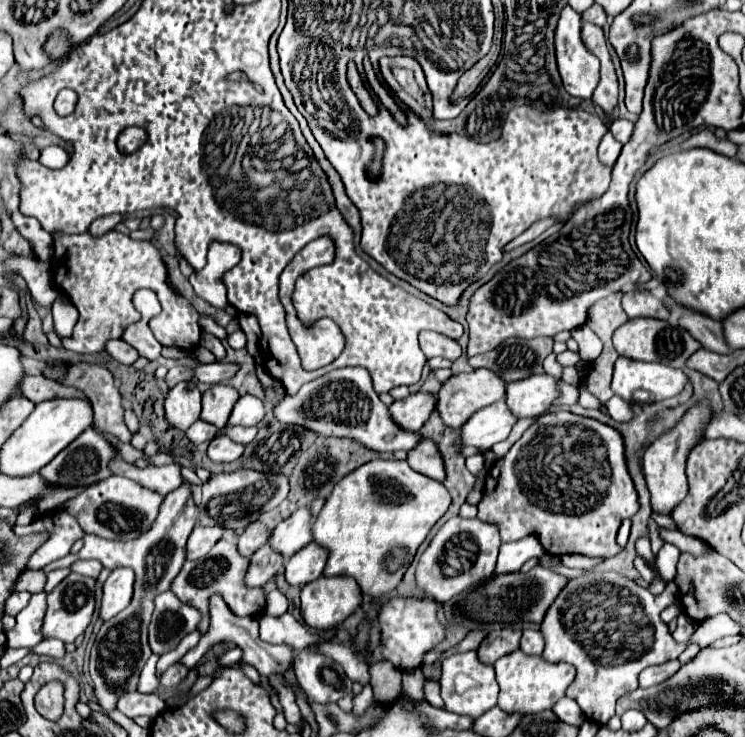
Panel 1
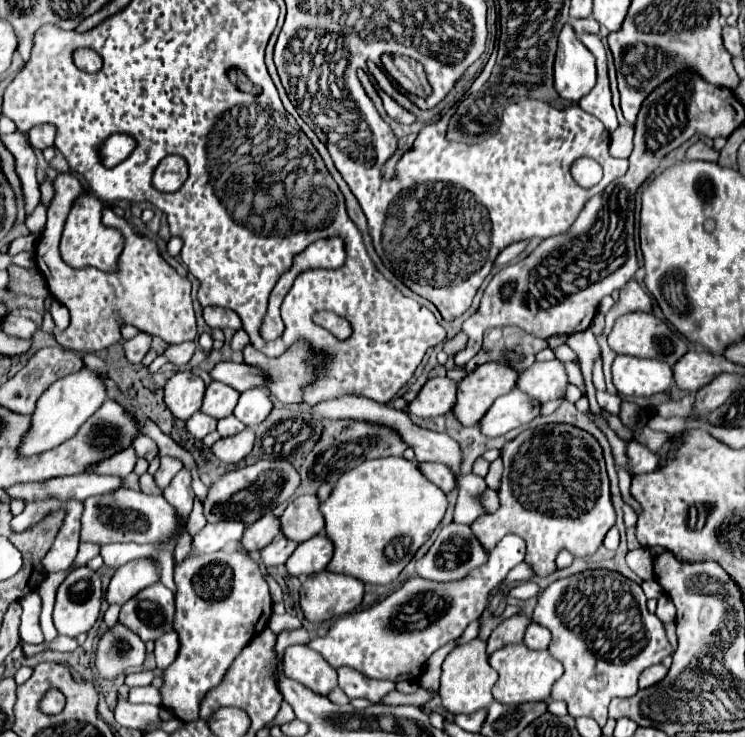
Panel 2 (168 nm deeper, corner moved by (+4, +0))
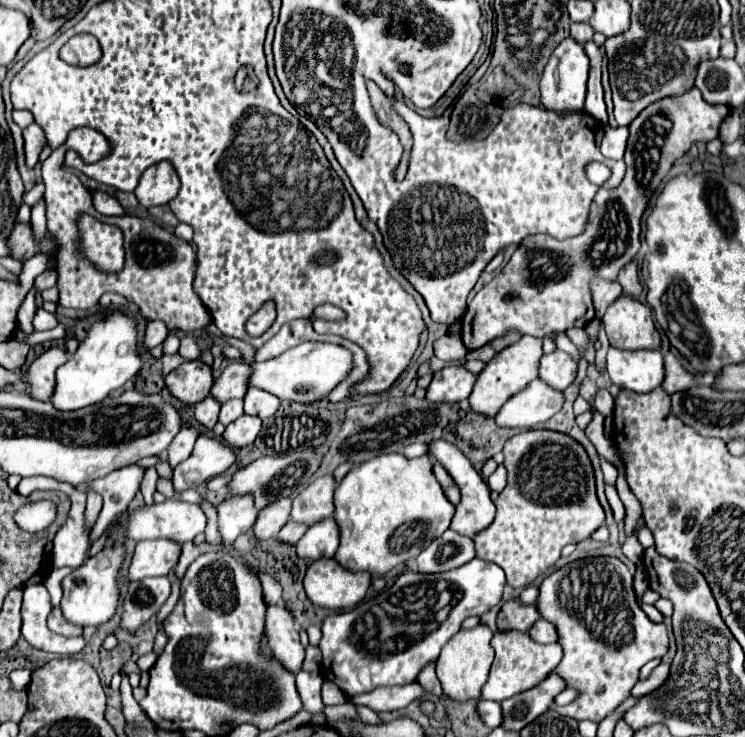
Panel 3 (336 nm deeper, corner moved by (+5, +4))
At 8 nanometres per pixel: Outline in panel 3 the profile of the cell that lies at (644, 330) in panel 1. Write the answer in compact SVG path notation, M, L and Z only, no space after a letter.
M617 297L603 315L607 339L617 349L661 349L651 309L635 297Z

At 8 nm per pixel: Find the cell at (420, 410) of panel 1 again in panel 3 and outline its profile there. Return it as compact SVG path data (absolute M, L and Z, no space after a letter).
M449 365L443 367L433 375L433 381L427 389L429 401L463 401L471 395L477 375L467 371L463 365Z

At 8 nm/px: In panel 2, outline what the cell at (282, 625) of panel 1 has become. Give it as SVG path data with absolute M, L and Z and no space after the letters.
M506 535L492 551L490 551L490 559L486 565L482 565L482 569L474 569L468 577L464 577L462 581L452 581L452 583L436 583L436 581L428 581L428 579L408 579L396 593L392 593L390 597L386 597L384 601L362 609L362 611L352 611L344 617L340 617L328 631L326 637L312 637L308 647L318 651L332 667L354 667L360 673L364 673L366 677L372 679L390 679L390 681L414 681L420 677L422 673L422 665L430 659L430 655L434 651L438 651L442 645L446 645L448 641L454 641L462 635L462 631L466 629L468 623L476 621L482 611L486 609L488 603L488 593L508 575L508 571L512 567L516 567L518 563L522 563L526 557L526 545L522 541L522 537L518 535Z

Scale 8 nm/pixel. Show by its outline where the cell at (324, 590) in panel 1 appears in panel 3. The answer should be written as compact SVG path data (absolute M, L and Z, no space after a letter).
M317 559L309 563L305 575L307 597L325 609L353 609L371 587L369 573L343 569L335 559Z

